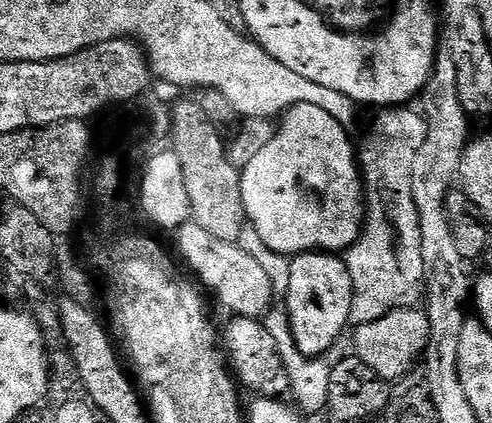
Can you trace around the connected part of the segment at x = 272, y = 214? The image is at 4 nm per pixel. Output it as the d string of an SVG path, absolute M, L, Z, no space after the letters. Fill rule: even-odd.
M299 103L295 107L285 110L280 121L279 128L274 132L271 143L267 143L267 147L263 147L263 151L259 151L259 155L255 155L255 159L251 159L251 163L247 163L247 167L241 170L243 207L248 224L259 233L259 239L263 239L263 243L267 247L271 247L271 251L281 253L284 257L290 259L296 257L299 253L340 254L342 251L350 249L356 243L357 238L361 236L365 227L365 211L367 208L359 168L359 157L355 152L354 142L353 145L349 142L350 130L346 126L340 125L331 115L327 115L327 111L323 111L323 107L315 107L315 103Z

